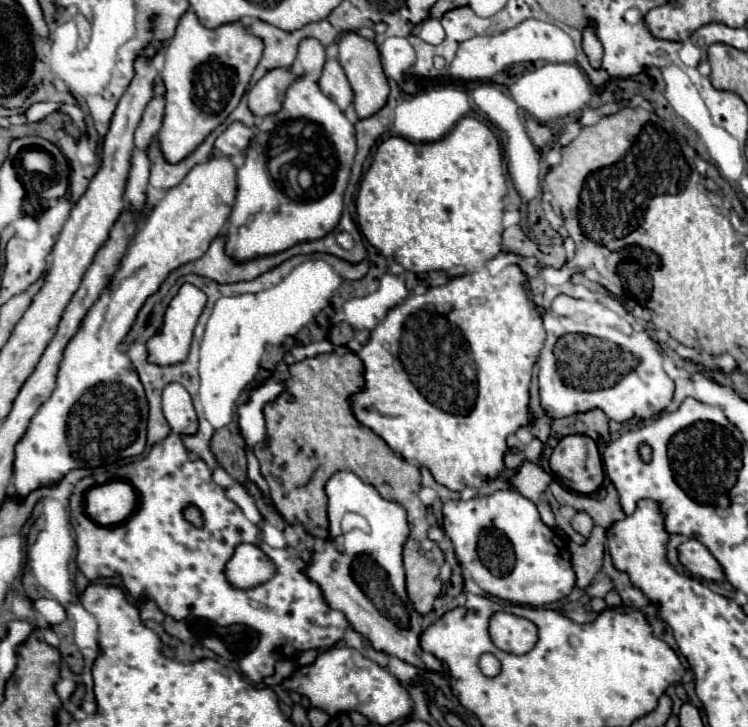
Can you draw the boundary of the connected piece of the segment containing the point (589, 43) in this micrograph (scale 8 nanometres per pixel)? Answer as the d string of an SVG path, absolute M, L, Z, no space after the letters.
M590 25L586 31L584 31L582 51L586 53L586 57L588 57L590 65L592 65L594 69L598 69L598 67L600 67L600 61L602 61L602 45L600 45L598 37L594 35L594 29L592 29L592 25Z

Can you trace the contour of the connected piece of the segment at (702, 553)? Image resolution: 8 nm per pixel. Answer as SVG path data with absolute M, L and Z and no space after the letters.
M688 539L678 545L678 561L696 577L708 581L724 581L722 567L698 539Z

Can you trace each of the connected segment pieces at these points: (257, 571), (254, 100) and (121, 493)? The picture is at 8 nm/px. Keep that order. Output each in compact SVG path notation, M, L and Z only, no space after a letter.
M238 545L234 557L226 565L226 577L234 587L250 589L254 585L260 585L262 581L268 581L274 575L272 561L258 551L262 549L254 545Z
M272 69L248 91L248 109L256 117L278 113L290 83L294 83L294 73L290 69Z
M124 481L98 485L86 492L86 513L100 525L118 525L136 507L136 493Z

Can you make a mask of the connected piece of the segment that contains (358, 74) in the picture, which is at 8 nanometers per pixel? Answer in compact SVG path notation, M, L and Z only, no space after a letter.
M344 33L338 41L338 47L340 47L340 65L348 77L348 83L354 91L354 109L356 109L356 115L358 119L368 119L372 117L374 113L378 113L384 105L386 105L386 99L388 99L388 81L386 81L386 75L382 71L382 65L380 65L380 57L378 57L378 49L372 41L360 37L358 33Z

